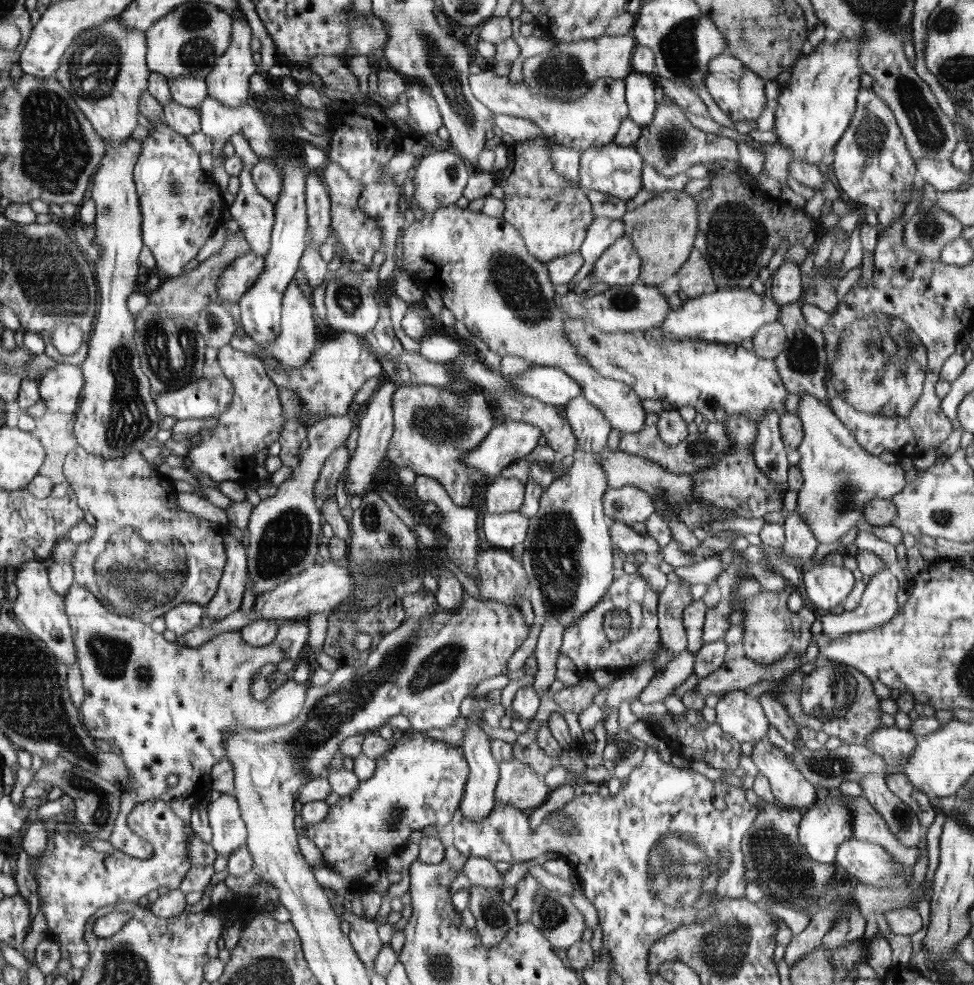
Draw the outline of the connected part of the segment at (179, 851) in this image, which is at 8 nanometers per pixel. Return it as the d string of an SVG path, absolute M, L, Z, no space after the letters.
M149 800L138 803L127 816L127 823L155 848L155 854L149 859L142 860L121 850L114 849L112 852L98 852L84 842L84 839L74 834L54 833L47 838L47 843L39 856L39 862L35 858L28 857L29 872L34 876L38 886L39 910L44 912L48 930L57 935L59 945L62 944L68 951L68 958L75 967L85 967L89 961L89 950L87 942L82 940L84 936L84 925L89 919L94 919L100 913L110 910L114 905L120 903L137 903L149 891L157 890L165 886L176 890L184 880L186 873L191 867L191 858L187 857L188 848L191 846L191 836L194 831L190 824L184 822L163 800Z

